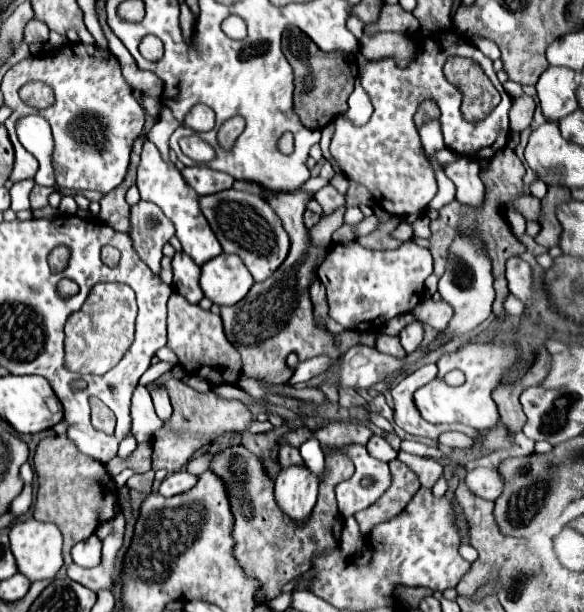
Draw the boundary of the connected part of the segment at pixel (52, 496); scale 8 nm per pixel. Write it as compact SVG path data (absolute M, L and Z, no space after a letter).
M51 435L41 439L33 461L35 461L35 473L39 477L39 491L33 517L37 521L55 523L61 529L65 539L63 543L65 565L61 569L63 573L65 567L73 563L71 547L79 541L89 539L101 523L111 521L121 513L117 503L117 487L111 475L107 473L105 465L77 451L77 445L67 435Z

